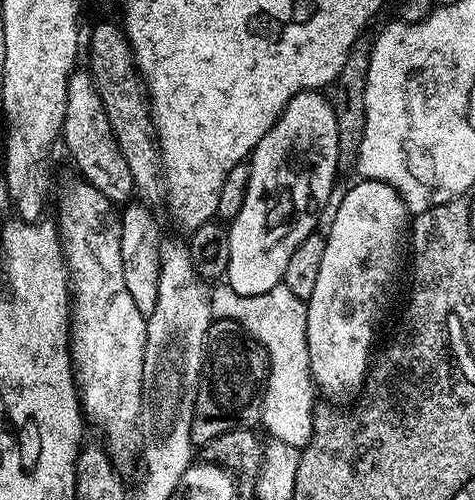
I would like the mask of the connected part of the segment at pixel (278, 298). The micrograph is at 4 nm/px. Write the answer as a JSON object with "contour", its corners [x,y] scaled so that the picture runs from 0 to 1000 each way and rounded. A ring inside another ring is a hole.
{"contour":[[[474,562],[442,574],[442,628],[451,638],[486,638],[539,682],[552,686],[568,724],[560,784],[552,796],[549,852],[571,880],[638,896],[661,864],[665,776],[653,750],[644,674],[646,600],[623,594],[615,578],[587,570],[545,590],[507,590]]]}

